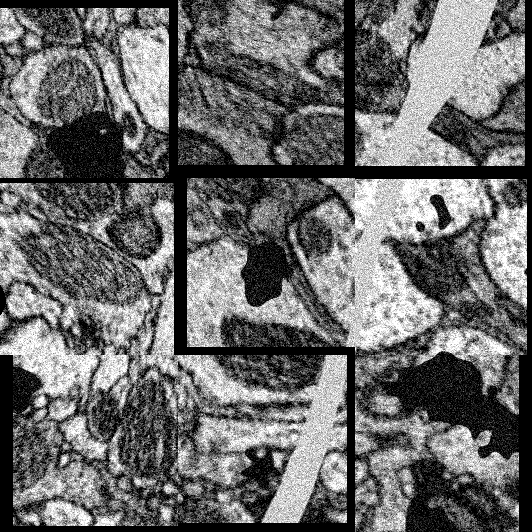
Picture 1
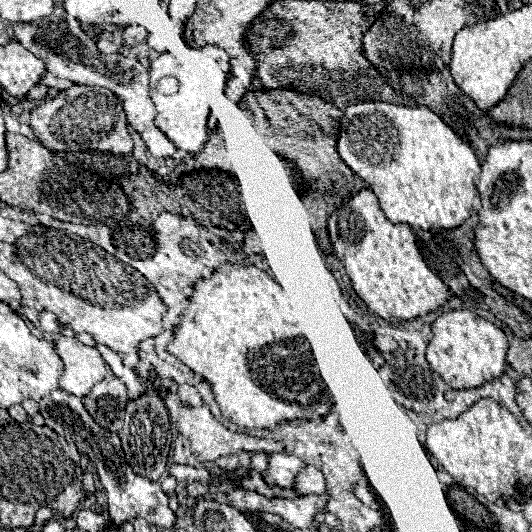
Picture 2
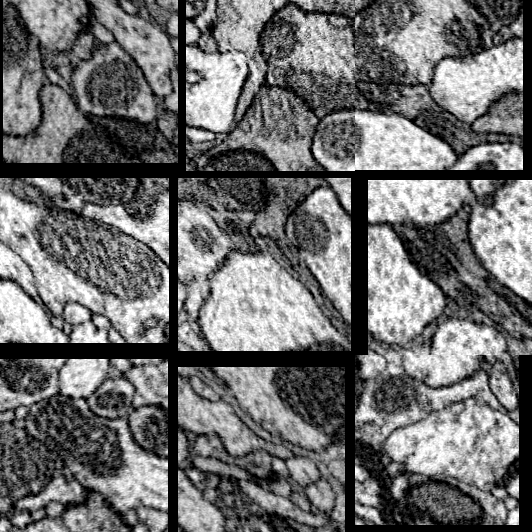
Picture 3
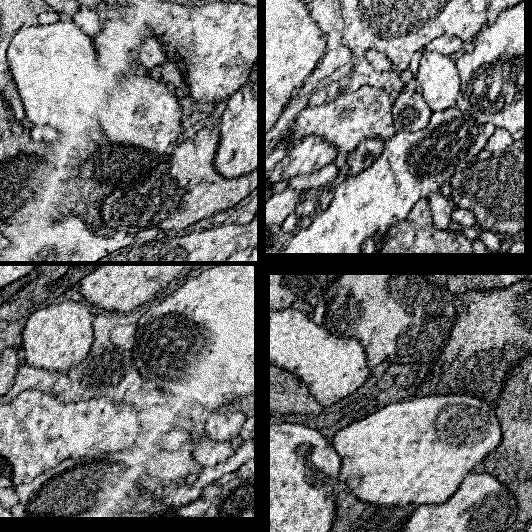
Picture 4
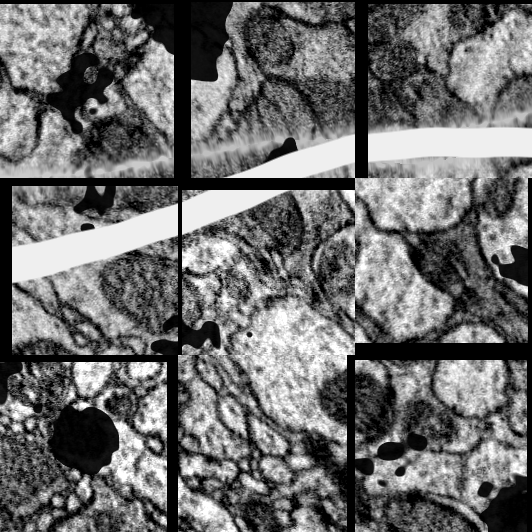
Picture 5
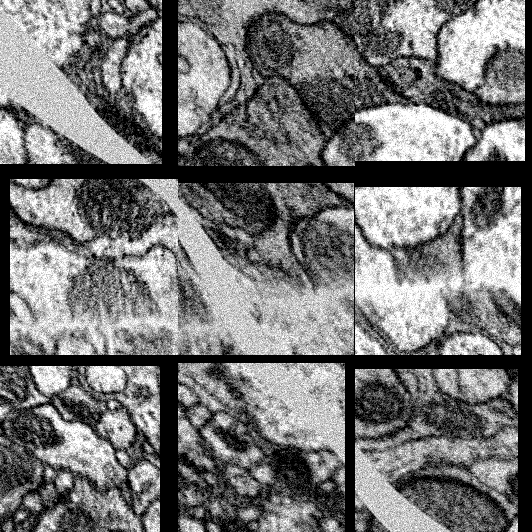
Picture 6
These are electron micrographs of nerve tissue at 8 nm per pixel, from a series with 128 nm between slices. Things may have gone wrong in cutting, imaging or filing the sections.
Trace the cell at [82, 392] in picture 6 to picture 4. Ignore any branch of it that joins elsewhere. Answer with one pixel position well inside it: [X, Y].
[411, 113]

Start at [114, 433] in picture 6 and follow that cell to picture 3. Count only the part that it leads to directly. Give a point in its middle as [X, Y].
[162, 384]

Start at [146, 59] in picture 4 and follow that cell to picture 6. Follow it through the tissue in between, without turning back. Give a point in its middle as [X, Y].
[113, 25]

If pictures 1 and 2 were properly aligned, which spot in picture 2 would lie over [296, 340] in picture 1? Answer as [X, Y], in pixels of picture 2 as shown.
[289, 341]

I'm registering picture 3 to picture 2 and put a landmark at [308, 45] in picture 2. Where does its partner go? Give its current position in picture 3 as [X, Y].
[301, 48]

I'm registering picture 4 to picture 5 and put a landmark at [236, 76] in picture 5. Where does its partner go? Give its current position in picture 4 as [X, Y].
[9, 71]

